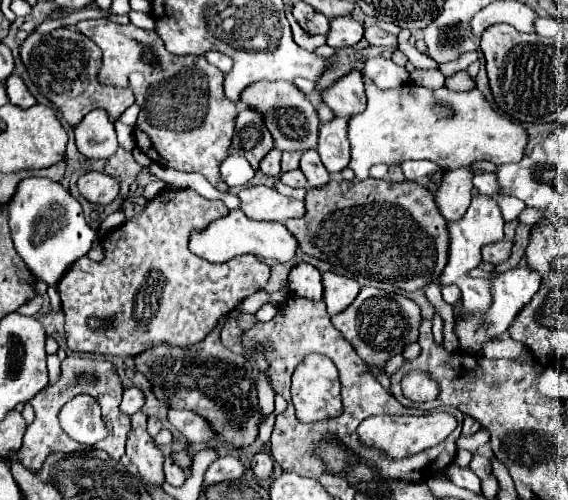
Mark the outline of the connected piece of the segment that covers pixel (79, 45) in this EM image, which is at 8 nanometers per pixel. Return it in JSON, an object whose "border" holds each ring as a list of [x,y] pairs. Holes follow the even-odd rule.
{"border":[[[62,27],[62,29],[52,31],[50,35],[30,33],[28,39],[20,47],[20,57],[22,57],[22,63],[28,69],[30,79],[38,87],[38,91],[52,105],[58,107],[58,111],[62,113],[62,117],[72,127],[78,125],[82,121],[82,117],[88,111],[96,109],[96,107],[106,109],[108,117],[112,121],[116,121],[118,115],[134,103],[134,93],[130,89],[114,87],[114,85],[104,85],[104,83],[100,83],[100,87],[98,87],[98,73],[96,71],[98,71],[102,53],[100,53],[100,49],[88,37],[84,37],[82,33],[78,33],[74,29]],[[90,65],[92,65],[92,73],[88,73]],[[94,81],[96,81],[96,85],[94,85]]]}

